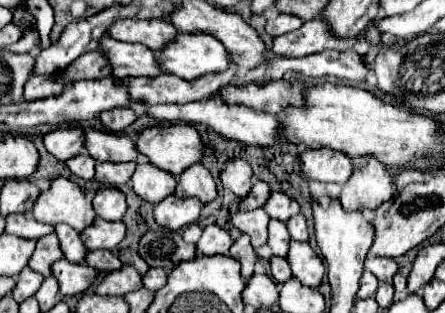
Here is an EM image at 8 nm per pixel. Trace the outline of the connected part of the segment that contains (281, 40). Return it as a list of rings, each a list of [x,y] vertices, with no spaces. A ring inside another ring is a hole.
[[[313,19],[305,21],[297,31],[285,33],[277,39],[273,39],[273,53],[281,53],[285,57],[305,57],[311,53],[319,53],[325,49],[337,49],[345,51],[351,49],[357,39],[333,39],[329,31],[325,31],[325,19]]]

